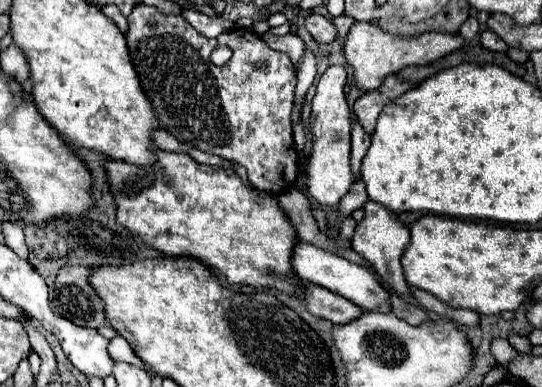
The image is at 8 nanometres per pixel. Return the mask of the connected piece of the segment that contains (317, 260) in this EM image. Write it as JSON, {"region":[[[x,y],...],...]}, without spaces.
{"region":[[[301,241],[293,251],[293,269],[299,275],[299,279],[321,285],[321,287],[325,287],[337,295],[343,295],[345,299],[351,299],[355,305],[359,305],[363,309],[379,311],[379,313],[391,313],[389,291],[379,283],[375,273],[371,273],[369,269],[365,269],[361,265],[347,261],[345,257],[339,257],[331,251],[325,251],[325,249],[319,249],[315,245]]]}

